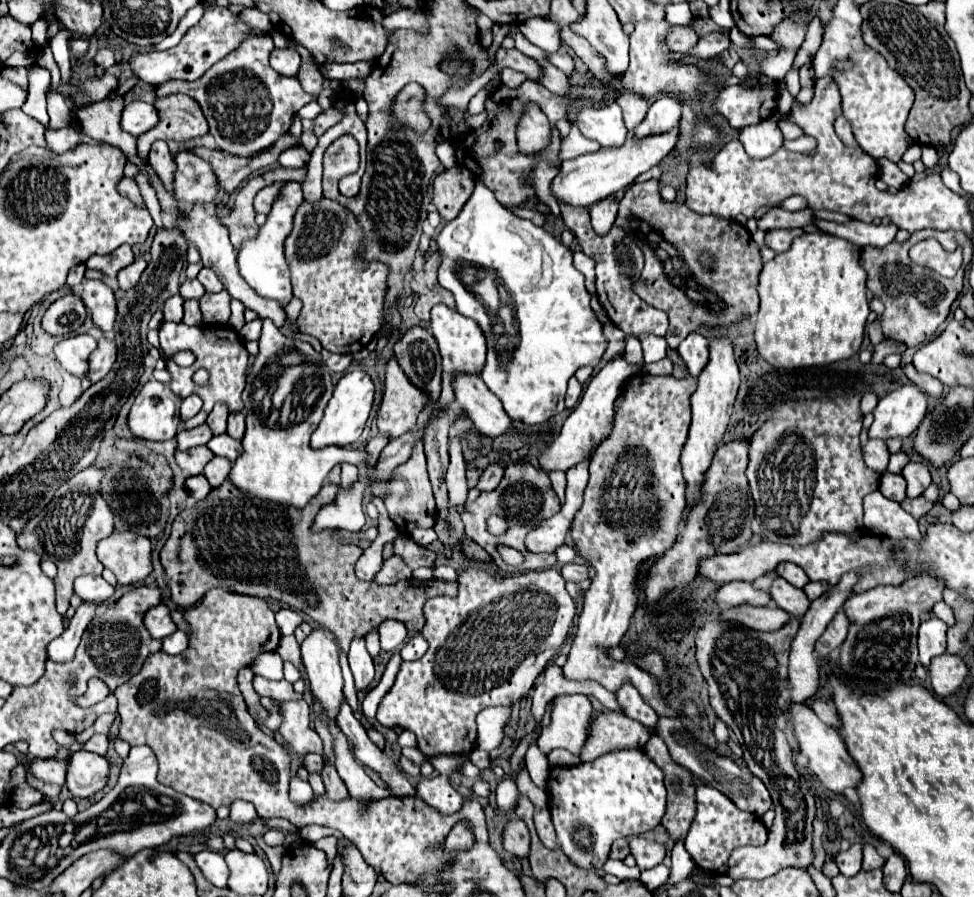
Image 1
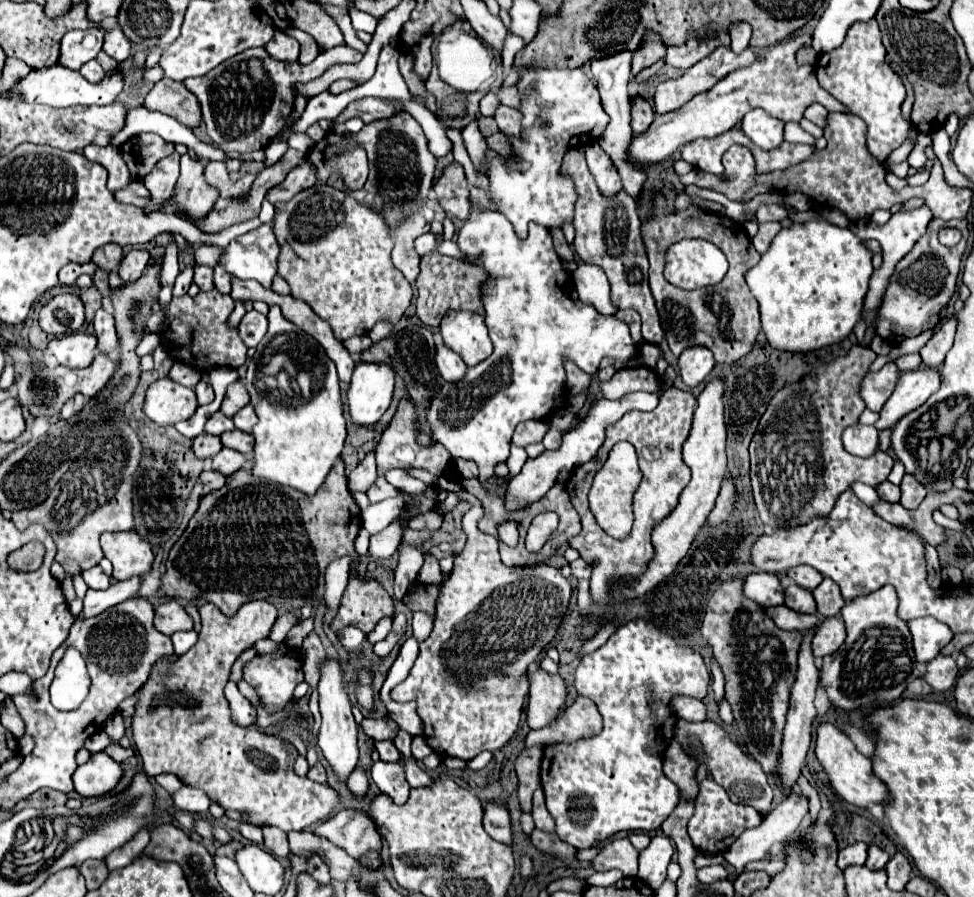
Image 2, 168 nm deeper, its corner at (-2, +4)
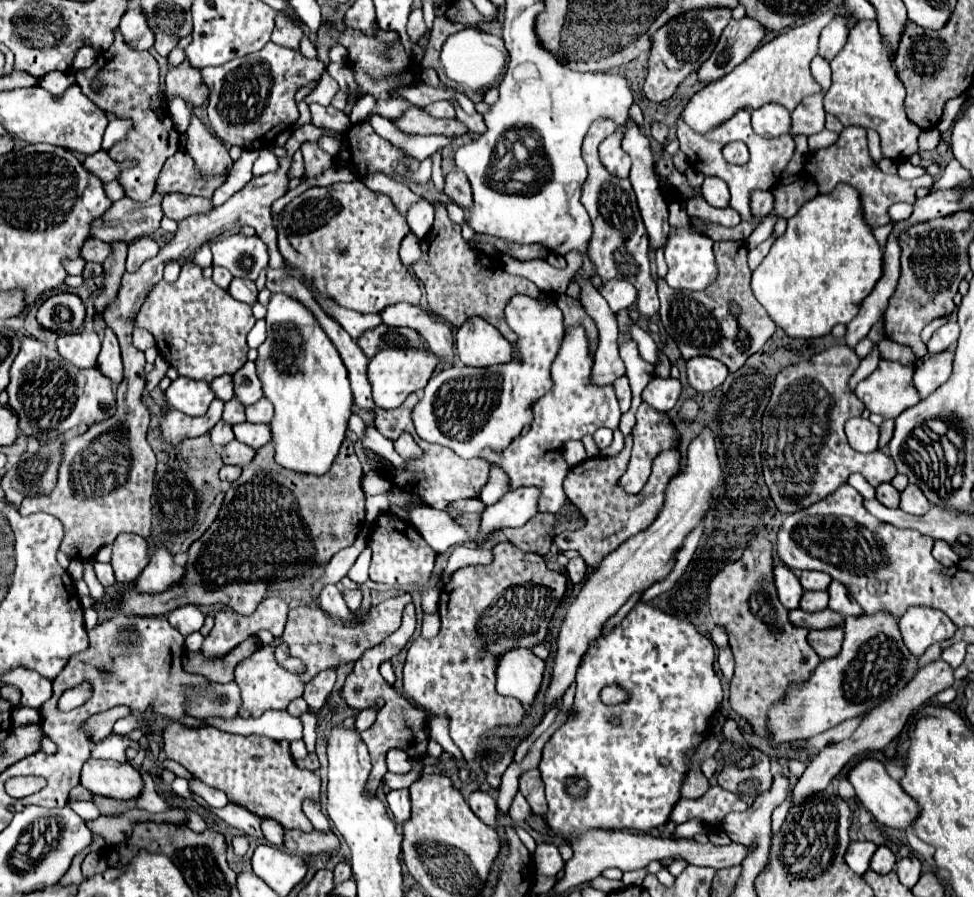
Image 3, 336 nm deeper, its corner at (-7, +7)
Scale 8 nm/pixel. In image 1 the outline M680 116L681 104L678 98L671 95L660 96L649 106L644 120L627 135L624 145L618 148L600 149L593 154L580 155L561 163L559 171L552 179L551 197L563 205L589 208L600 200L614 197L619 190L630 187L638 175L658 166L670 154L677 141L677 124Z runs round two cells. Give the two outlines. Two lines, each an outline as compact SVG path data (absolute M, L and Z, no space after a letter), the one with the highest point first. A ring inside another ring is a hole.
M660 96L652 103L644 120L632 131L633 138L644 140L652 135L665 134L677 126L681 116L681 104L677 97Z
M678 127L665 134L652 135L644 140L627 135L624 145L612 149L600 149L593 154L580 155L577 158L565 160L559 165L555 178L550 186L551 197L563 205L578 208L589 208L600 200L614 197L619 190L630 187L638 175L658 166L670 154L677 141Z

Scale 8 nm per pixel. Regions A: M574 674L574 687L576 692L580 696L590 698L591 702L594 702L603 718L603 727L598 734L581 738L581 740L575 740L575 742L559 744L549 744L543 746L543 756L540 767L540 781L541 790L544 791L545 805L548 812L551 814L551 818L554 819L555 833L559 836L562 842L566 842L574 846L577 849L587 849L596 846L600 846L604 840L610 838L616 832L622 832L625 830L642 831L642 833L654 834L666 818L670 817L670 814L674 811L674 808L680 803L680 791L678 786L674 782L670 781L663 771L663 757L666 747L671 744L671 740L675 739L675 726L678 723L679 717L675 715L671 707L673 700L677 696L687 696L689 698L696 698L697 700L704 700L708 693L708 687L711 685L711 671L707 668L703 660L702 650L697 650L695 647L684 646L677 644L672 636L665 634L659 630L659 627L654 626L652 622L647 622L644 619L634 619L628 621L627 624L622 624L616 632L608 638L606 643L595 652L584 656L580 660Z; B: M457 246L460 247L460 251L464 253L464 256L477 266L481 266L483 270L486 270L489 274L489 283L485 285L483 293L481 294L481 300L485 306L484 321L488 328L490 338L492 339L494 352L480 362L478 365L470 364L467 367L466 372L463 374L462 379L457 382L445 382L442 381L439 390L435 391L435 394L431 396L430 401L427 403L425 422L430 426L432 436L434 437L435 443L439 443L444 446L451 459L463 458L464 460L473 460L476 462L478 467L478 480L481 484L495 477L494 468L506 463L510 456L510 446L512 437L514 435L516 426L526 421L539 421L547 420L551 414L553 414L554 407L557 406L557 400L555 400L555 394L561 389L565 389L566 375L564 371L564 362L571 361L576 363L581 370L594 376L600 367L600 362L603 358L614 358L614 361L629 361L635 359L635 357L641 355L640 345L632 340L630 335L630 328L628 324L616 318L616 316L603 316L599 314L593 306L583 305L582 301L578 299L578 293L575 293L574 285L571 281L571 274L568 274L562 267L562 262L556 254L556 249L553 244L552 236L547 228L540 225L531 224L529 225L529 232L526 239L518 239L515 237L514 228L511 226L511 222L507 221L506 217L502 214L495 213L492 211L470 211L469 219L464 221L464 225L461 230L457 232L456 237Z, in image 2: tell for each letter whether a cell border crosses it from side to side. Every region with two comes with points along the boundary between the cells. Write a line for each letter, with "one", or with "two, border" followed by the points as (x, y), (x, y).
A: one
B: one

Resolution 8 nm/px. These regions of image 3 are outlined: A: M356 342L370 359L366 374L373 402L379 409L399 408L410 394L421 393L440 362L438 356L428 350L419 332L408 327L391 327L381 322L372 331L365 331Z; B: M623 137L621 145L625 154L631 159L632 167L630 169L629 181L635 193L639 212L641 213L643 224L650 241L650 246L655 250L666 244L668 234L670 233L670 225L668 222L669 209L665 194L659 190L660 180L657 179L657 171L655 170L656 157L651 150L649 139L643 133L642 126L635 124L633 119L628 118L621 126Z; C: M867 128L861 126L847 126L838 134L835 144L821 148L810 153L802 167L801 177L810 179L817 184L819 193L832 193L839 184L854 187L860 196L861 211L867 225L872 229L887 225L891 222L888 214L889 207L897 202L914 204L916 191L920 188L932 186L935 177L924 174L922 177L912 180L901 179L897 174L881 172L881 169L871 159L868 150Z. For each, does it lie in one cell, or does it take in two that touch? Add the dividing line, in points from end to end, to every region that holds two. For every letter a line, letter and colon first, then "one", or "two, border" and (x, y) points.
A: two, border (427, 350), (405, 346), (383, 346), (370, 360)
B: one
C: one

